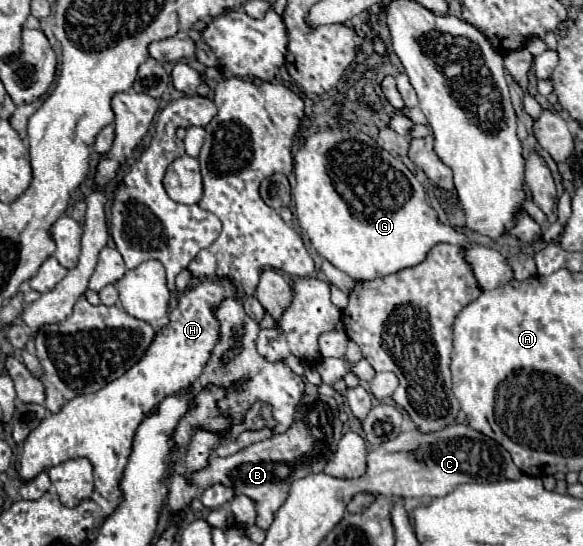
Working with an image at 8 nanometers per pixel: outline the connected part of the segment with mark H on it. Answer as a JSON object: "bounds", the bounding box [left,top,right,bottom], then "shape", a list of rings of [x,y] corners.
{"bounds":[18,278,238,502],"shape":[[[206,278],[194,288],[188,288],[178,298],[178,306],[168,312],[168,324],[156,332],[144,356],[128,372],[108,382],[98,392],[68,400],[58,414],[50,414],[36,430],[30,432],[22,448],[22,462],[18,470],[20,480],[32,480],[46,466],[86,456],[94,466],[94,490],[110,502],[120,500],[120,480],[132,452],[136,428],[164,398],[194,386],[212,354],[212,348],[218,344],[220,322],[214,316],[214,308],[218,308],[224,298],[236,296],[238,294],[230,278]]]}

